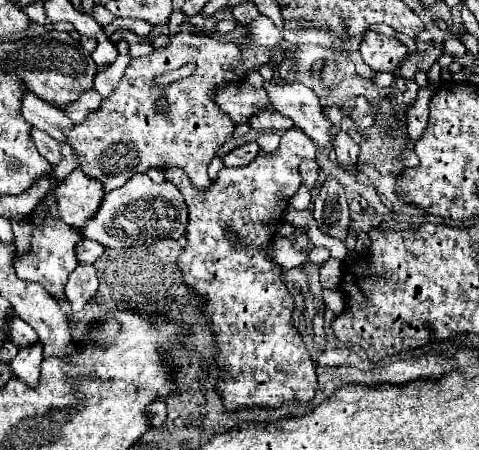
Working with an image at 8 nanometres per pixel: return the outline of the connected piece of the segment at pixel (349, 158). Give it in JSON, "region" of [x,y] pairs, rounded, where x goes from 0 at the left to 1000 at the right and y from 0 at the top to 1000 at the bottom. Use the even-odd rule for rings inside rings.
{"region":[[[708,291],[708,296],[699,300],[695,331],[699,331],[699,340],[704,340],[704,353],[708,353],[716,367],[741,367],[745,344],[749,344],[749,322],[745,322],[720,291]]]}

